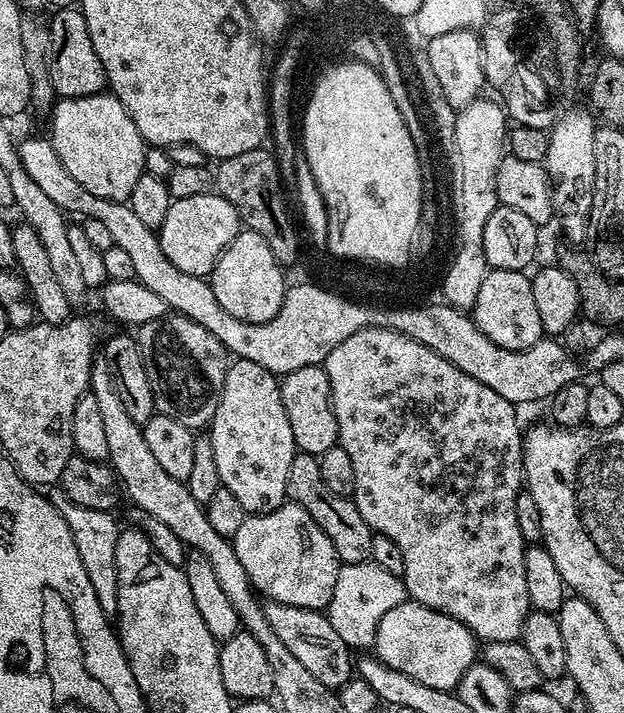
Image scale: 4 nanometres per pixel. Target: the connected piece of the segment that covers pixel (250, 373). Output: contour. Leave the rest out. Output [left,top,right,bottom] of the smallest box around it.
[210,360,298,513]

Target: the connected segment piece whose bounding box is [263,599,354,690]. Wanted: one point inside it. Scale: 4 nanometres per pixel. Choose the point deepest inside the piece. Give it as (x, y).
(306, 632)

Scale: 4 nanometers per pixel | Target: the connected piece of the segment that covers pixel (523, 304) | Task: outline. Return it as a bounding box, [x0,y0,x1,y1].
[470,268,545,350]

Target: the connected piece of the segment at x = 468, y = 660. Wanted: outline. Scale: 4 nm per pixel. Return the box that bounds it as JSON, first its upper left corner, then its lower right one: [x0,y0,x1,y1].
[374,598,478,692]

